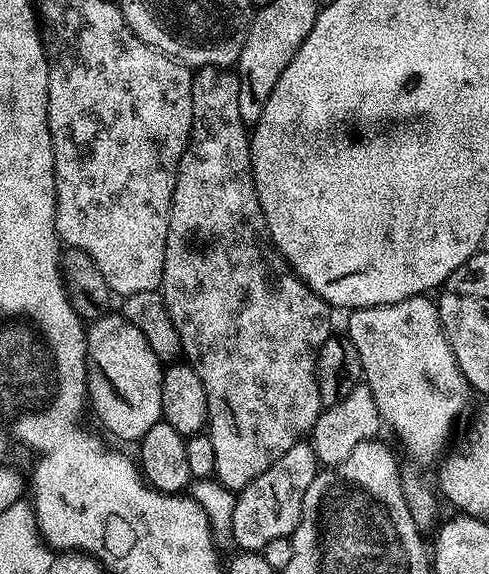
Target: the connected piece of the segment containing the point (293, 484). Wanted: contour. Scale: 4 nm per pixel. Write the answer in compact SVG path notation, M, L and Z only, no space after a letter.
M297 442L277 458L264 472L257 474L253 482L238 489L233 506L232 538L245 552L262 553L266 543L273 538L285 538L295 531L301 518L301 506L305 490L313 482L321 465L310 443Z

